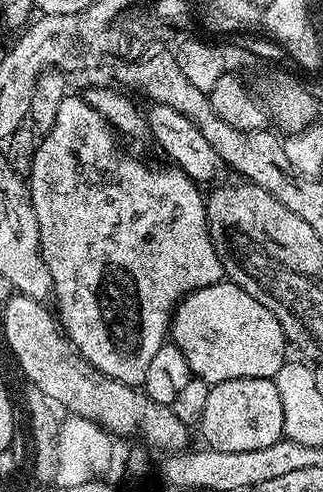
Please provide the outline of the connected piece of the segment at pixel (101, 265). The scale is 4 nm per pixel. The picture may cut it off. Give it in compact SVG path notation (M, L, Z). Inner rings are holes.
M70 92L58 107L58 117L54 120L54 128L50 128L39 139L34 152L34 164L26 176L28 191L34 204L34 216L38 216L38 236L42 260L50 272L52 281L51 297L56 298L55 313L69 342L75 346L87 362L100 371L106 378L113 378L133 388L143 387L146 376L150 372L150 363L158 348L162 348L170 334L172 312L185 294L198 288L206 288L210 284L221 281L225 277L224 265L212 243L208 231L208 207L205 195L200 195L201 187L185 176L183 170L175 164L164 166L147 166L140 158L135 158L128 150L120 147L121 139L112 125L94 108L90 108L87 97Z

